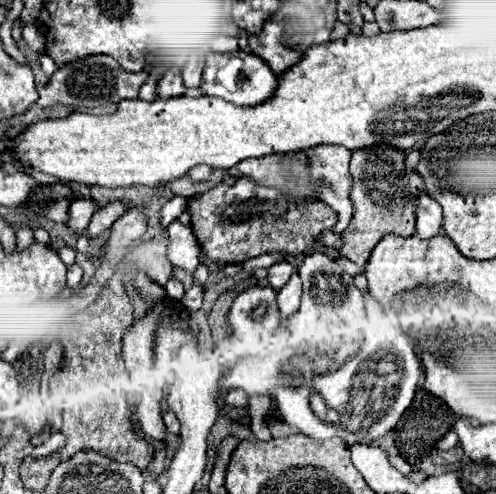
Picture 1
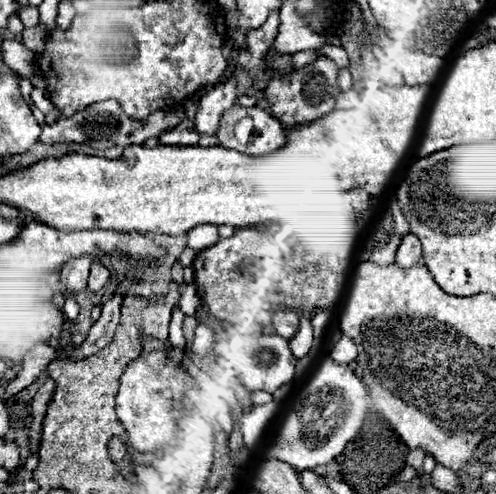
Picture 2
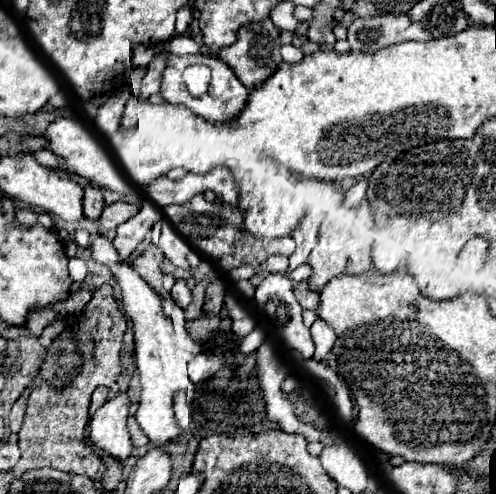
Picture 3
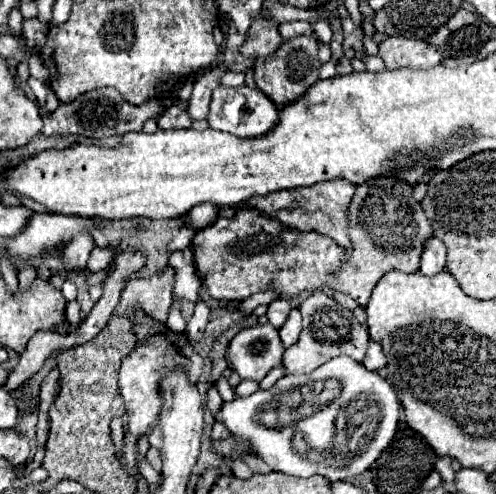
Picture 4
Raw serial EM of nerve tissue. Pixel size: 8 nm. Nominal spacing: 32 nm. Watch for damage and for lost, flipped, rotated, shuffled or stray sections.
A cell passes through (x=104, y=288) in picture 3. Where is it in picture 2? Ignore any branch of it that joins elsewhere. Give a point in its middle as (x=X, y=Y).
(x=74, y=459)

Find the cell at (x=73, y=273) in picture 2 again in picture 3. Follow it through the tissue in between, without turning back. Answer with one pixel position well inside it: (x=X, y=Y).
(x=95, y=201)

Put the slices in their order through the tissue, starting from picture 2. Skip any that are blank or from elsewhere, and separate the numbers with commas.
2, 4, 1, 3

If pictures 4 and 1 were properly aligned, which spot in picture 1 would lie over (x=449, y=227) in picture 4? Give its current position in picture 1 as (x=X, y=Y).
(x=446, y=188)

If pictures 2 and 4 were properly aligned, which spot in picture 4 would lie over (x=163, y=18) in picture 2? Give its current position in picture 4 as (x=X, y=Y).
(x=158, y=3)

